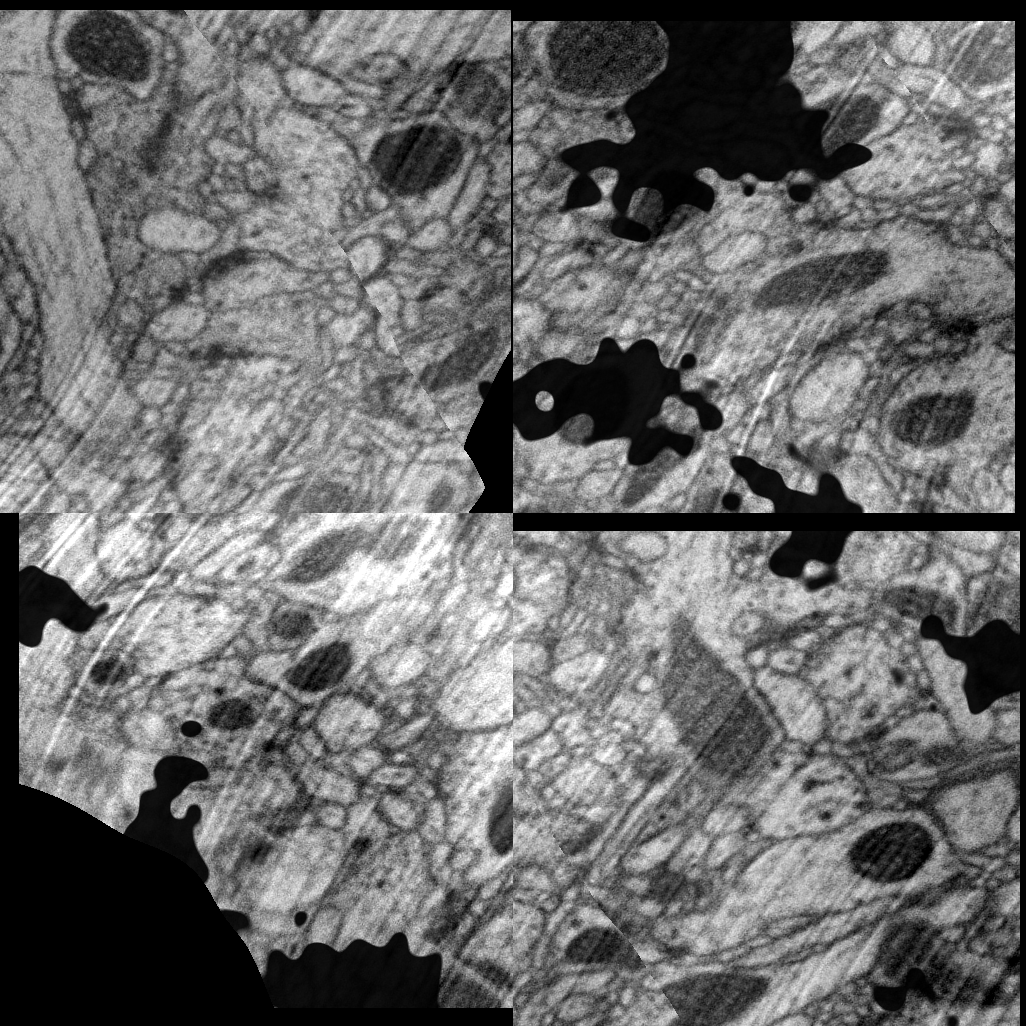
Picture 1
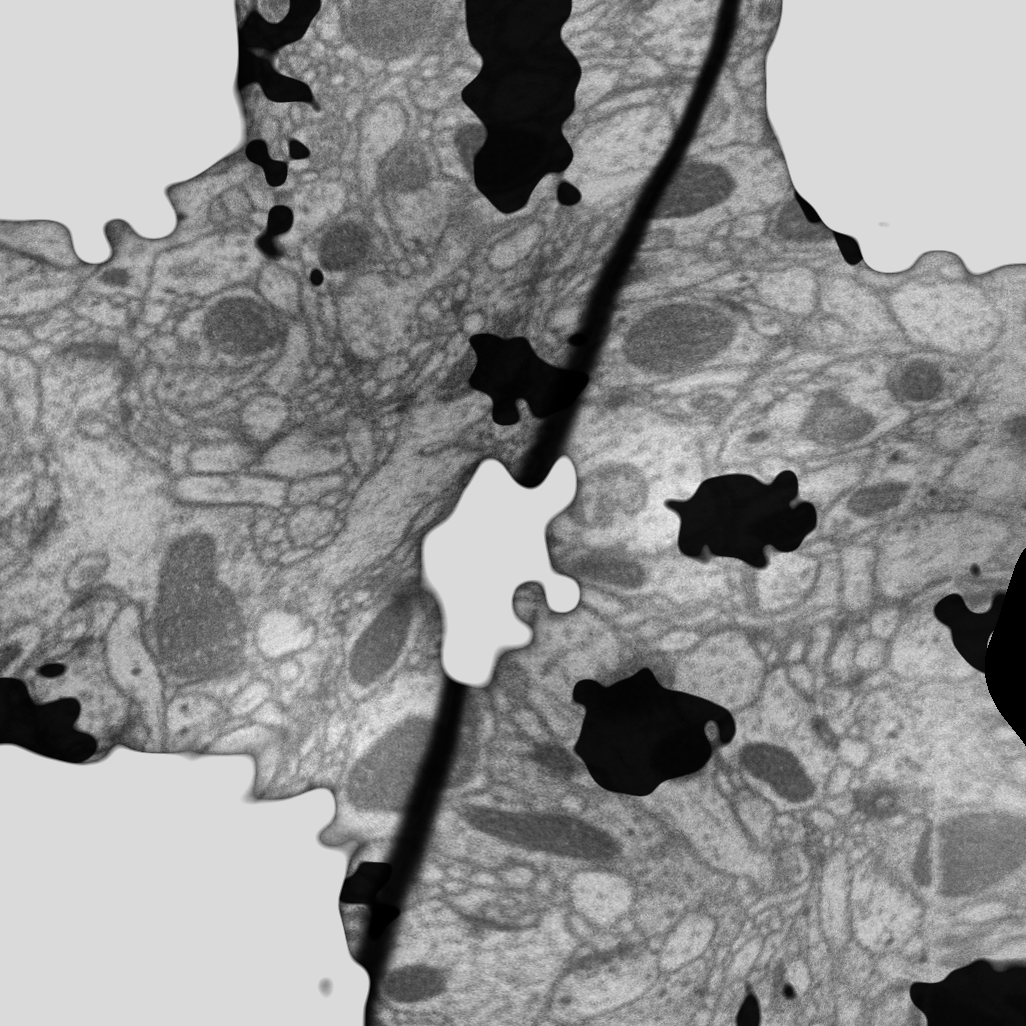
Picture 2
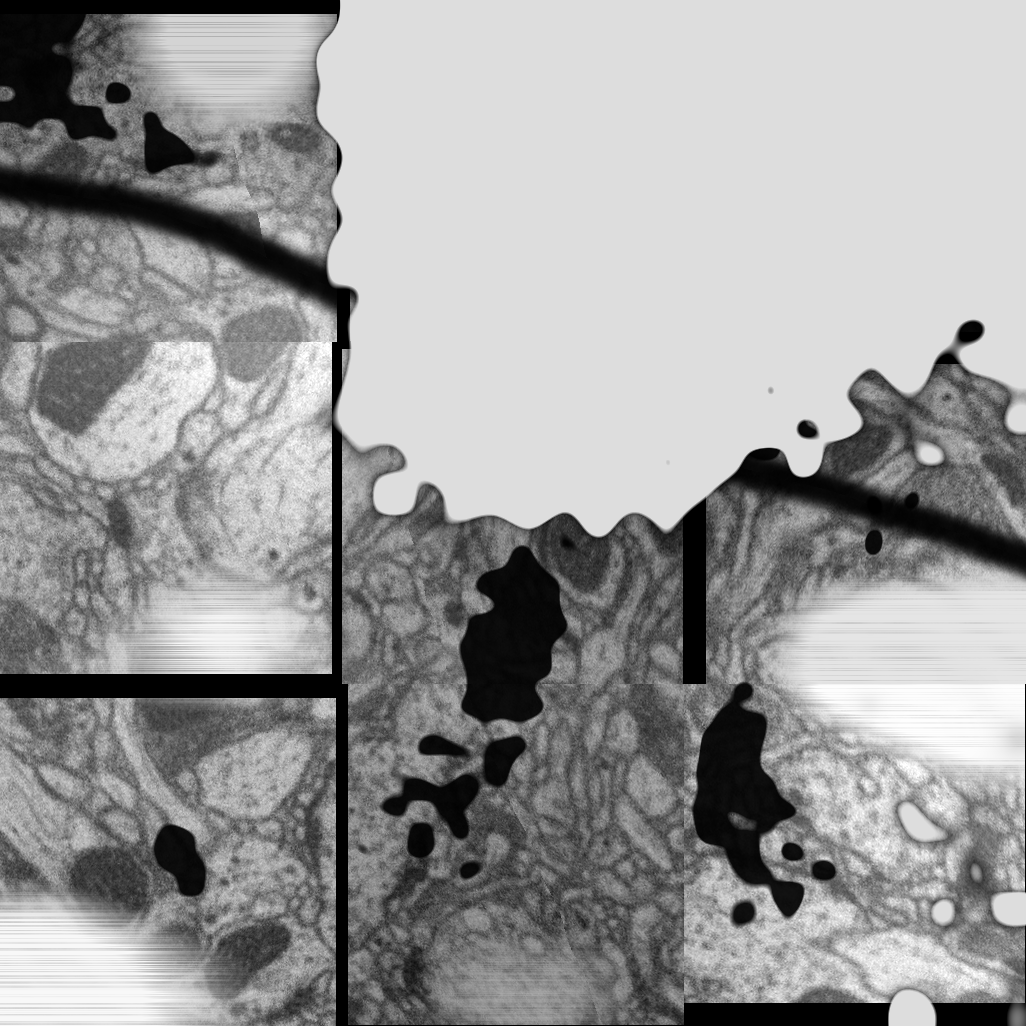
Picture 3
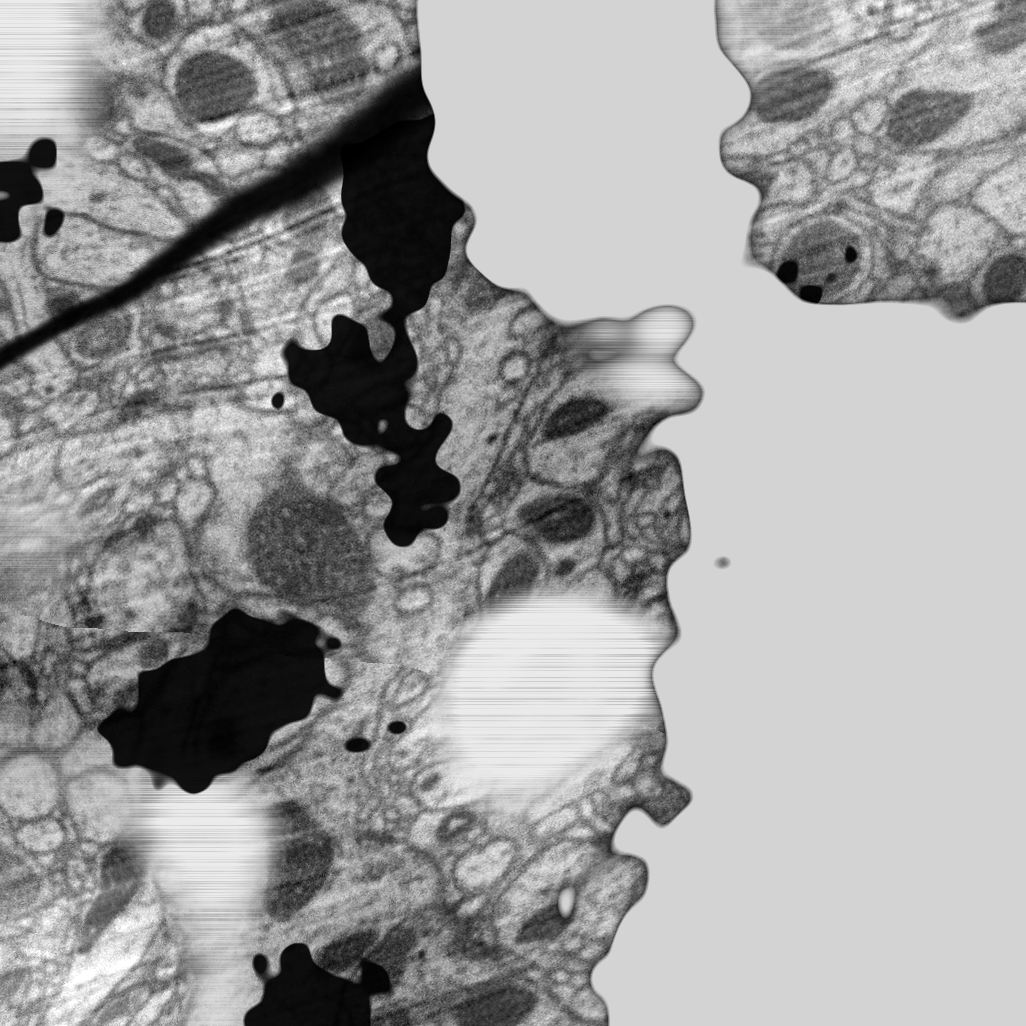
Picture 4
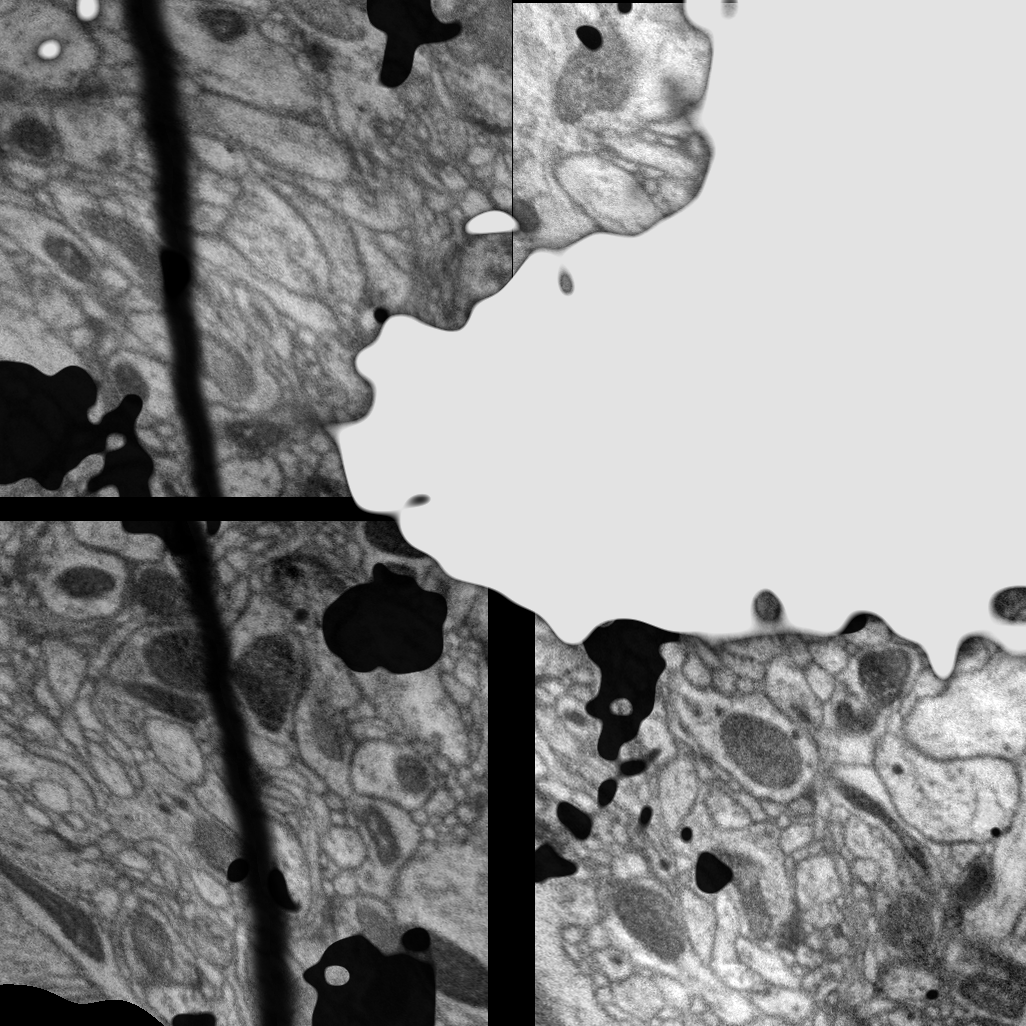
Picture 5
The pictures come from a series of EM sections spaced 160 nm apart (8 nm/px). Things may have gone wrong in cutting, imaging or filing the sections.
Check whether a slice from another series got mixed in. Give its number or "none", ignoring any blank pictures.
3

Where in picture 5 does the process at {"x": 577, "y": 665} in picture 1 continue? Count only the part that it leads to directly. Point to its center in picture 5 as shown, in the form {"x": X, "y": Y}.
{"x": 771, "y": 965}

